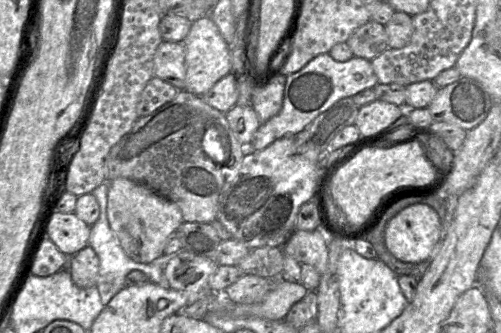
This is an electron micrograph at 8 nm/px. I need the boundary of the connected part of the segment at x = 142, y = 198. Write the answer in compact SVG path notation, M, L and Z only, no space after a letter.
M127 178L109 182L107 218L125 253L139 263L150 263L163 255L169 237L184 222L182 212L174 202Z

